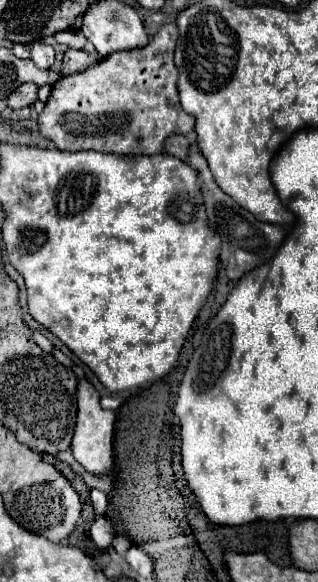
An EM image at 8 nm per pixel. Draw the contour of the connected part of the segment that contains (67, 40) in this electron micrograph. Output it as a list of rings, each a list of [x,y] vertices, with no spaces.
[[[66,30],[66,32],[60,32],[60,34],[56,34],[56,40],[64,42],[66,46],[76,48],[76,50],[84,48],[84,44],[88,42],[88,40],[84,38],[84,34],[82,34],[82,32],[78,32],[78,30]]]

